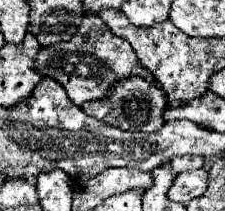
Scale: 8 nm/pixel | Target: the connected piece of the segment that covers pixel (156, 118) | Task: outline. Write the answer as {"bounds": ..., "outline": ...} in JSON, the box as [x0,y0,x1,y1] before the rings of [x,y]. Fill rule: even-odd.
{"bounds":[82,77,166,133],"outline":[[[126,77],[126,81],[118,81],[118,85],[110,89],[110,97],[104,97],[102,101],[88,101],[86,105],[82,105],[82,111],[124,131],[156,133],[164,125],[162,109],[166,109],[166,103],[166,93],[156,81],[146,81],[144,77]]]}

